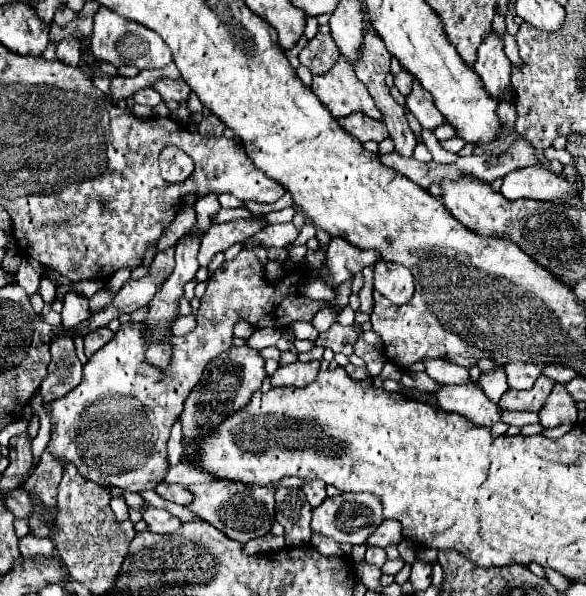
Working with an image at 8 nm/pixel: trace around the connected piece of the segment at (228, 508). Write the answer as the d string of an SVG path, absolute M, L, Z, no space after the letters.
M215 480L209 484L191 484L189 490L195 494L195 500L187 508L237 542L245 544L251 538L263 538L275 522L273 486L251 486L233 480Z

